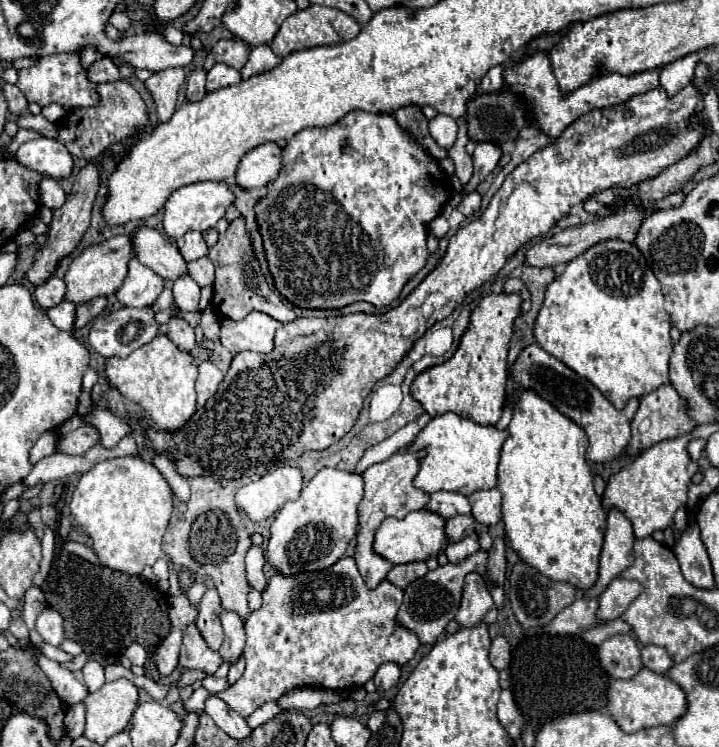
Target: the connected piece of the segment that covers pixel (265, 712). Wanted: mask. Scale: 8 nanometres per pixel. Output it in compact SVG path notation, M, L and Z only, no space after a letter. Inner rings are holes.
M269 701L269 703L265 703L261 709L257 709L257 711L247 719L247 723L249 723L249 727L255 729L255 727L263 725L265 721L273 719L279 711L281 711L281 705L279 705L277 701Z

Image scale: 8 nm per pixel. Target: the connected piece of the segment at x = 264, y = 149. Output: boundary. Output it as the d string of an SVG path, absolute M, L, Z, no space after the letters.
M263 143L245 157L241 157L235 173L235 185L241 189L259 189L277 177L281 169L281 147L277 143Z

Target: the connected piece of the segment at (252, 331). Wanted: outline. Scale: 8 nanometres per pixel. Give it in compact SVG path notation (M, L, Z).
M251 311L241 321L221 319L221 345L231 353L269 353L273 349L273 335L279 327L281 323L277 319L259 311Z

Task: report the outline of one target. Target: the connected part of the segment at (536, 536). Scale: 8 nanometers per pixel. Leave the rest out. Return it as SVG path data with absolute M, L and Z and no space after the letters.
M521 391L507 431L509 437L501 449L497 489L503 493L503 523L513 551L521 561L533 565L533 569L551 581L565 581L581 591L591 589L599 577L599 555L607 529L607 513L601 499L595 495L593 475L585 461L585 431L533 391Z

